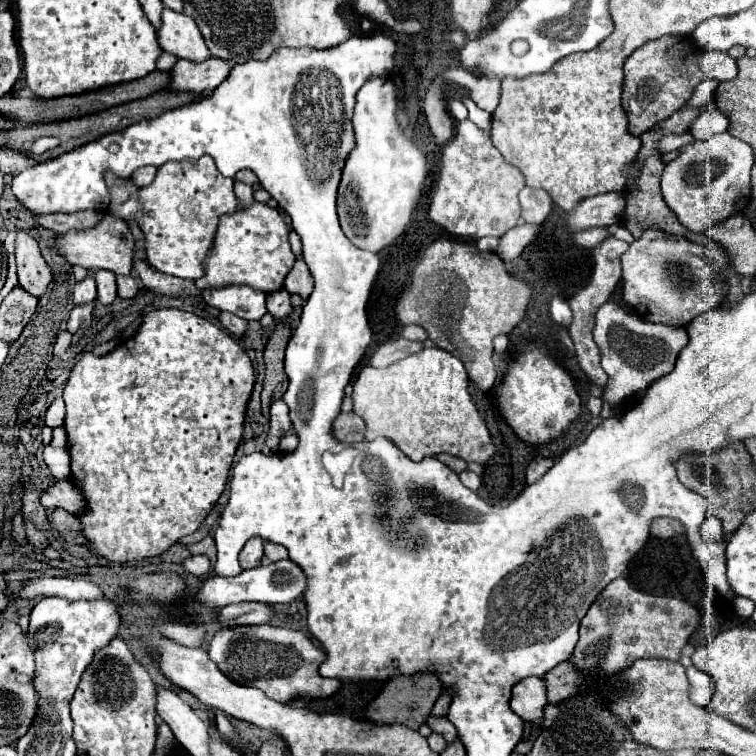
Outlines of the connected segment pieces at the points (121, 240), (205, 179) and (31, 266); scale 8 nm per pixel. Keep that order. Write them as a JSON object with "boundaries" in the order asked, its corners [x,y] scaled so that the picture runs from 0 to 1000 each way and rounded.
{"boundaries":[[[[138,284],[135,292],[122,300],[122,303],[108,303],[108,306],[90,306],[74,313],[77,321],[77,335],[93,348],[93,351],[106,351],[116,358],[130,358],[130,356],[143,356],[153,364],[172,364],[175,356],[175,337],[177,337],[177,313],[169,303],[169,295],[161,292],[159,287]]],[[[267,205],[262,213],[228,213],[209,224],[206,237],[183,253],[188,282],[183,298],[190,308],[193,345],[212,361],[241,369],[265,369],[270,345],[283,324],[283,311],[294,284],[307,284],[315,276],[315,263],[307,253],[310,237],[288,229],[283,213]]],[[[26,306],[21,313],[21,348],[26,380],[42,388],[45,393],[56,393],[69,372],[69,356],[53,337],[48,316],[42,316],[32,306]]]]}

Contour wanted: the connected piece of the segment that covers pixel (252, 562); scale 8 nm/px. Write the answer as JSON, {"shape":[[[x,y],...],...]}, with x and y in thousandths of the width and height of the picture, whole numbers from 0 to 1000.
{"shape":[[[333,710],[317,729],[317,747],[323,753],[333,753],[333,750],[344,747],[347,737],[349,737],[349,718],[344,710]]]}

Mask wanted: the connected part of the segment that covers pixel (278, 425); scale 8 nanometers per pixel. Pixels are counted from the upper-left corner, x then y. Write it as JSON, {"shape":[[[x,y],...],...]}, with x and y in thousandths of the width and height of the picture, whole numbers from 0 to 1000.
{"shape":[[[370,528],[370,530],[362,530],[357,536],[357,570],[354,570],[354,578],[352,578],[352,586],[347,591],[347,599],[349,602],[362,602],[368,599],[368,586],[370,581],[376,578],[376,573],[384,567],[384,549],[381,549],[381,536]]]}

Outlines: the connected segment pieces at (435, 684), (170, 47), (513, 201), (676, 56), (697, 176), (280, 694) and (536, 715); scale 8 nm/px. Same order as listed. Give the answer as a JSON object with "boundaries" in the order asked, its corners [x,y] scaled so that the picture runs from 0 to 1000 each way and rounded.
{"boundaries":[[[[553,890],[548,893],[545,898],[537,898],[537,903],[532,901],[532,896],[526,898],[516,898],[505,917],[487,933],[487,940],[484,940],[484,951],[487,954],[497,954],[497,959],[519,959],[519,956],[529,956],[534,962],[542,962],[542,964],[553,964],[556,959],[563,956],[569,940],[571,940],[571,933],[577,930],[579,919],[585,917],[585,909],[582,909],[582,901],[577,896],[571,896],[571,890]]],[[[228,12],[214,15],[209,60],[235,78],[267,83],[280,75],[257,25],[243,17],[233,17]]],[[[622,157],[603,163],[603,176],[598,189],[593,189],[585,200],[585,226],[579,237],[579,247],[574,253],[571,269],[569,269],[569,290],[587,300],[598,311],[608,313],[624,313],[635,316],[643,311],[664,313],[669,306],[675,306],[685,290],[688,290],[688,269],[685,269],[685,253],[696,245],[693,234],[685,224],[672,218],[667,208],[659,202],[659,197],[651,192],[648,181],[632,171]]],[[[878,46],[876,52],[852,57],[828,78],[823,139],[833,160],[833,176],[847,181],[870,160],[886,155],[892,147],[902,144],[905,136],[913,134],[918,115],[934,104],[923,73],[929,73],[929,62],[915,52],[902,52],[899,46]]],[[[966,176],[944,179],[931,189],[913,189],[902,194],[897,210],[884,216],[876,229],[878,266],[894,282],[905,300],[915,303],[918,308],[931,308],[937,298],[963,290],[987,271],[992,261],[995,218],[995,194]]],[[[357,827],[291,832],[278,851],[275,866],[315,906],[347,911],[357,925],[370,930],[381,930],[389,919],[407,919],[410,925],[437,922],[450,909],[447,898],[429,898],[421,890],[423,877],[431,872],[429,861],[413,853],[402,837],[386,832]]],[[[696,896],[677,909],[677,940],[696,956],[714,962],[720,951],[722,925],[722,903],[720,896]]]]}

